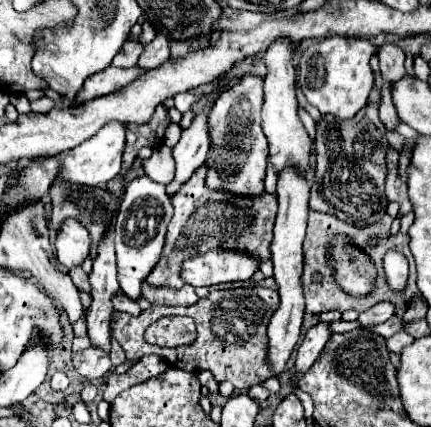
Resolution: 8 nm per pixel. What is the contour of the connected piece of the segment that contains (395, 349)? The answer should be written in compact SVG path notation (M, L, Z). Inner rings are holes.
M398 332L398 334L394 334L392 338L388 338L388 350L398 356L398 354L402 354L402 350L404 350L406 346L410 346L412 342L414 342L414 338L412 338L410 334Z

